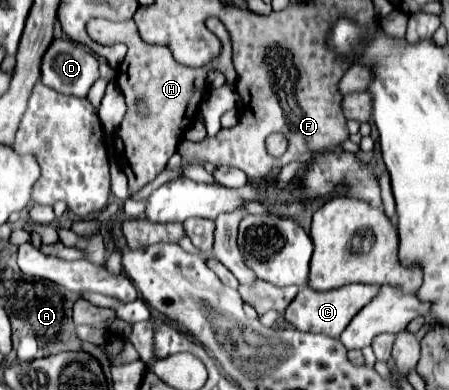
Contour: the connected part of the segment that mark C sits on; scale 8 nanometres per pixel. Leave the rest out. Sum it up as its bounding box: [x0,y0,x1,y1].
[285,284,379,338]

